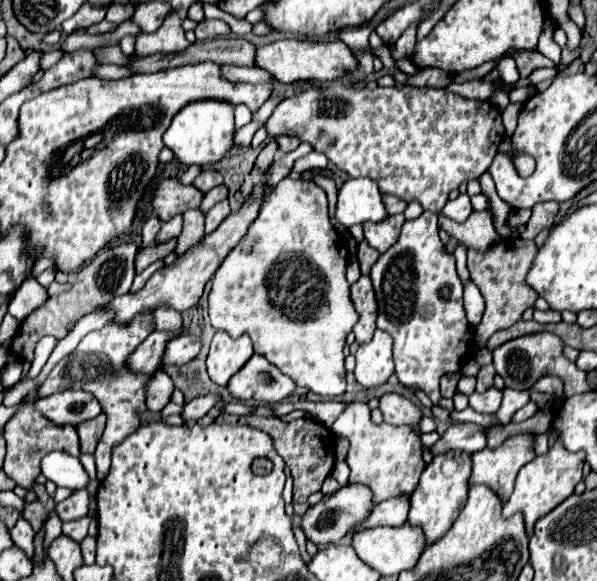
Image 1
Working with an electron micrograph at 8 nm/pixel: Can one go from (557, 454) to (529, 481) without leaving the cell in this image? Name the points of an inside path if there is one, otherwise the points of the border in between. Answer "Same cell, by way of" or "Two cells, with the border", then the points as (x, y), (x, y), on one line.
Same cell, by way of (551, 476)

